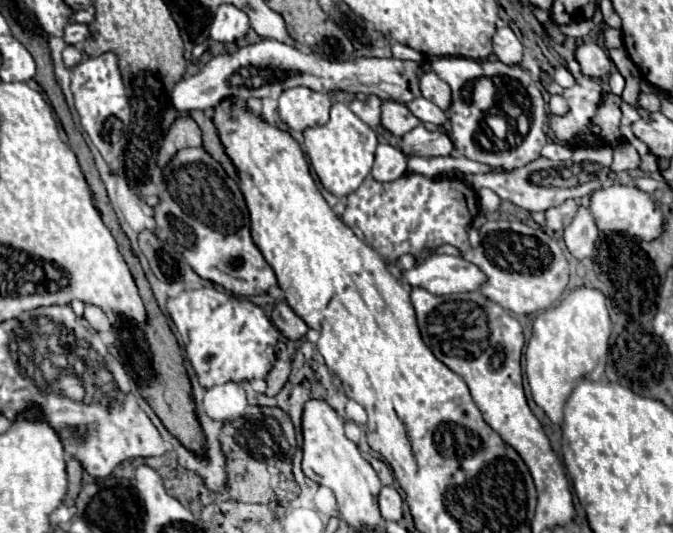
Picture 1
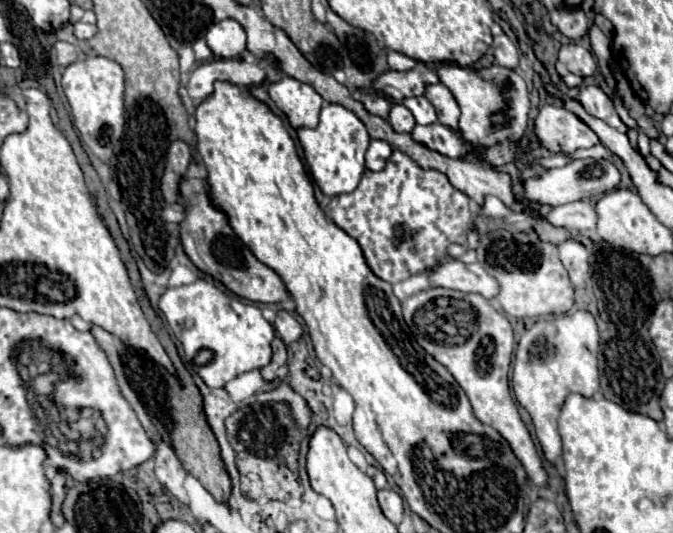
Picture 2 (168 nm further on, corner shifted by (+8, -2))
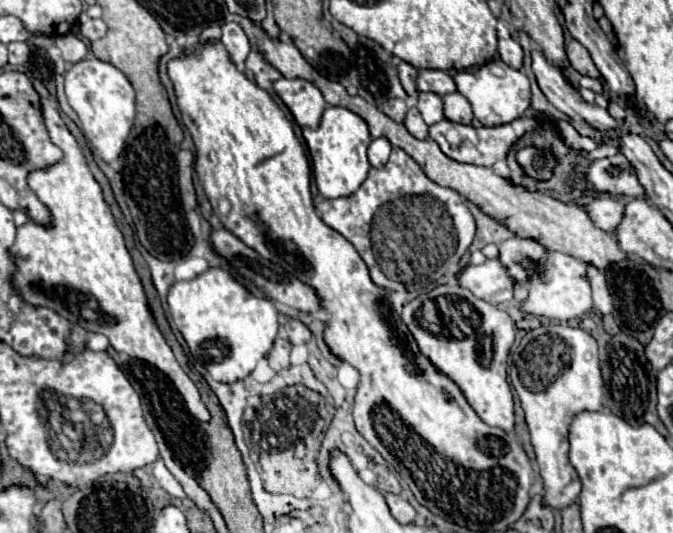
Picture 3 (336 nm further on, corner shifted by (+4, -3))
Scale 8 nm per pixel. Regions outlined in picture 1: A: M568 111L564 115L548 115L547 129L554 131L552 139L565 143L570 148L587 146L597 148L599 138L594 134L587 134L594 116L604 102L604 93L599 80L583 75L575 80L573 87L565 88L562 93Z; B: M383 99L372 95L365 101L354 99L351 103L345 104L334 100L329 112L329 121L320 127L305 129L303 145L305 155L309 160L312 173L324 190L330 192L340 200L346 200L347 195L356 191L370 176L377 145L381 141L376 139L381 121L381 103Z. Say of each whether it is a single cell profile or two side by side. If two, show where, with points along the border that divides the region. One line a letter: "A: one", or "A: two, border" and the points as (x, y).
A: one
B: two, border (349, 105), (358, 116), (372, 129), (377, 131)

